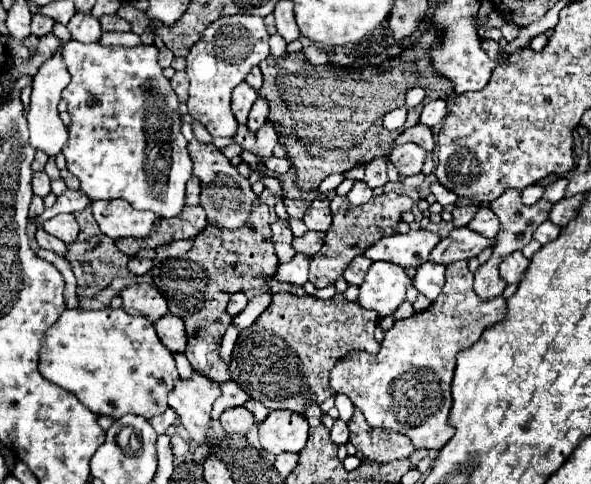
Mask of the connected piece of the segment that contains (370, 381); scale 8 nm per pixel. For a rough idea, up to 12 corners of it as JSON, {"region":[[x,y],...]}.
{"region":[[467,262],[437,300],[331,370],[373,428],[439,452],[457,352],[505,318]]}

